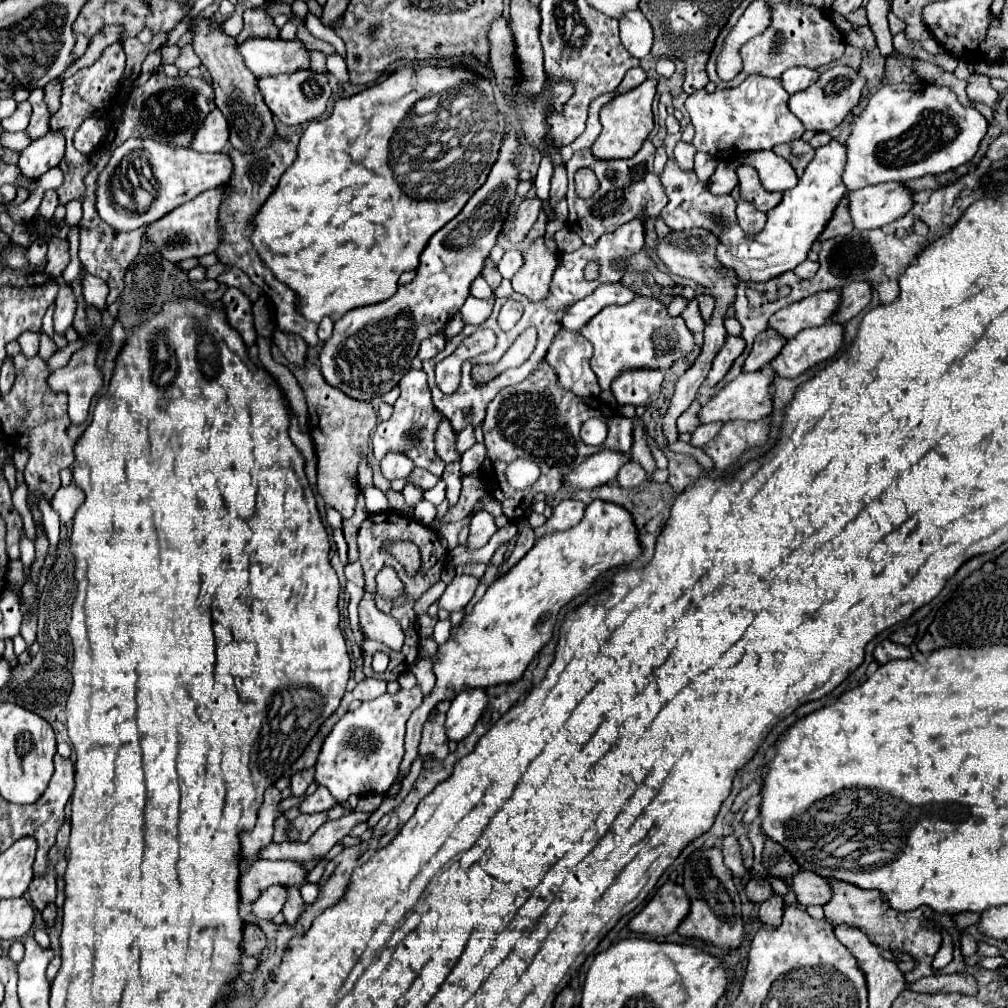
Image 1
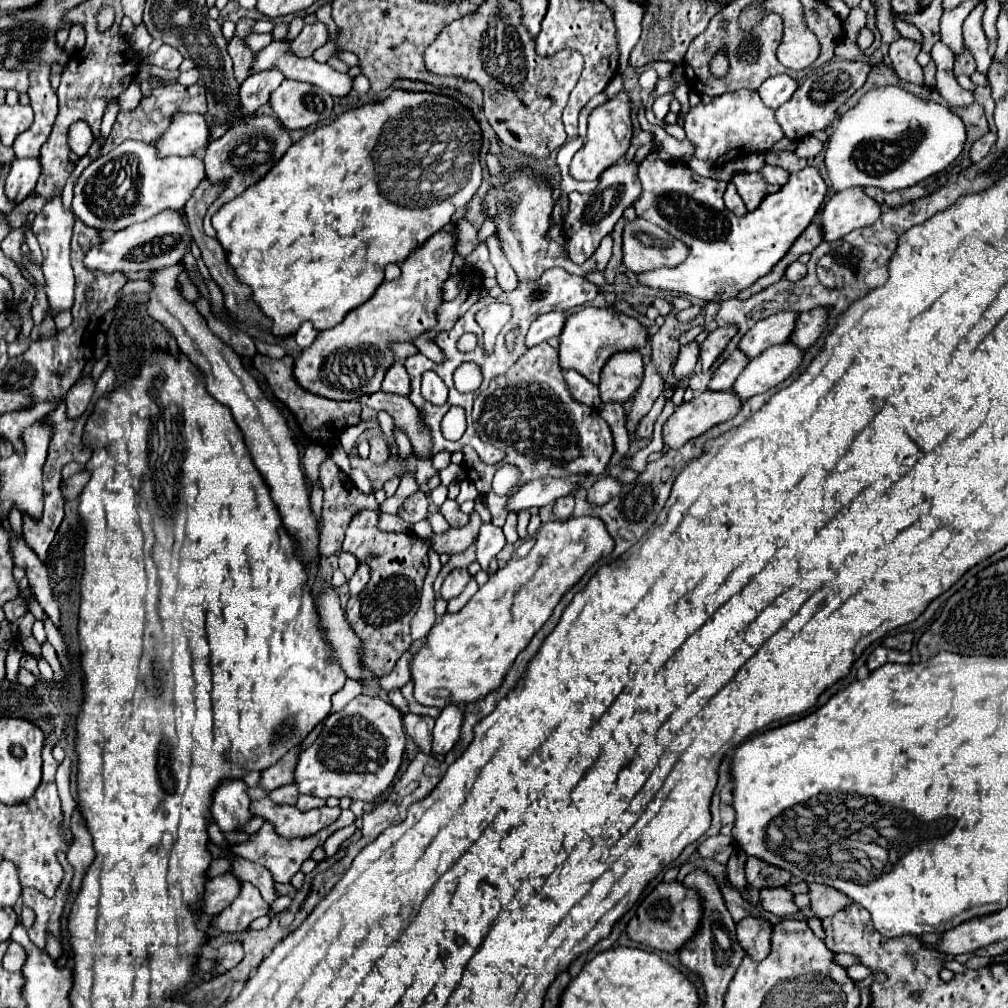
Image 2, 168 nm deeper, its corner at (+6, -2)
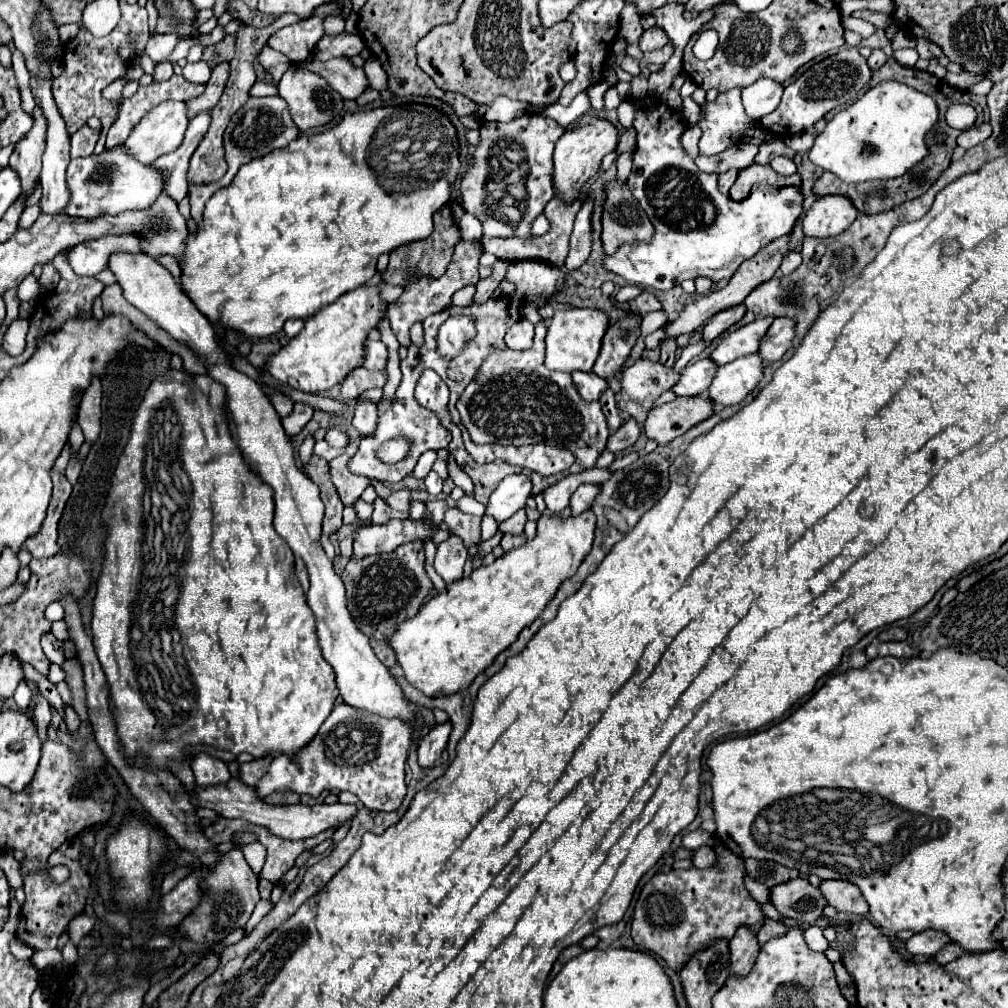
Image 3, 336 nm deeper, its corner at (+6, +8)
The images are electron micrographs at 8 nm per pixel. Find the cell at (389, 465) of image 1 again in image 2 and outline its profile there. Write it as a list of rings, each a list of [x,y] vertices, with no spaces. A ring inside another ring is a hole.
[[[373,434],[373,436],[369,438],[369,444],[371,444],[369,460],[371,460],[371,462],[375,462],[377,466],[385,464],[385,462],[387,462],[387,458],[389,458],[389,450],[387,450],[385,440],[383,440],[381,436],[375,436],[375,434]]]

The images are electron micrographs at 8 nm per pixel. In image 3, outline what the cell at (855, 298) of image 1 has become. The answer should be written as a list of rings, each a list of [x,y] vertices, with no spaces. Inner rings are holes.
[[[777,318],[769,332],[765,334],[765,338],[761,340],[761,348],[759,354],[763,356],[765,362],[777,362],[785,356],[787,350],[793,348],[793,320],[785,320],[785,318]]]

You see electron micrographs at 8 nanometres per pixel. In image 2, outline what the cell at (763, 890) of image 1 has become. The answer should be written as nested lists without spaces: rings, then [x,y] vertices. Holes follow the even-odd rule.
[[[763,888],[759,896],[761,906],[779,918],[789,918],[799,912],[799,908],[793,902],[793,892],[789,892],[787,888]]]

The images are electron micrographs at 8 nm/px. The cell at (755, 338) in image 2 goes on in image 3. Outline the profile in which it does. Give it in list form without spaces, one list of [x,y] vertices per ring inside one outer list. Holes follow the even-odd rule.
[[[765,316],[765,318],[757,318],[747,326],[741,326],[739,330],[731,332],[727,338],[723,338],[723,342],[711,352],[711,358],[723,366],[739,356],[747,356],[757,352],[757,348],[761,346],[761,336],[765,336],[765,332],[769,330],[769,324],[773,324],[773,316]]]

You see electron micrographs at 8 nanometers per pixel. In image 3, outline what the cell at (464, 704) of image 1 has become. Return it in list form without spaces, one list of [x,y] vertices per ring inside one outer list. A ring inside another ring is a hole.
[[[447,720],[447,722],[435,724],[435,728],[421,738],[417,752],[419,752],[419,764],[423,768],[433,766],[441,758],[441,752],[447,748],[449,734],[451,734],[451,722]]]

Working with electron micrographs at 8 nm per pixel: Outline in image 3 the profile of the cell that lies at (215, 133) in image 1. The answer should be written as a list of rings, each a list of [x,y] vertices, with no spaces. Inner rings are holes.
[[[167,100],[153,108],[131,132],[125,146],[143,164],[153,164],[159,156],[177,150],[189,126],[187,104]]]

